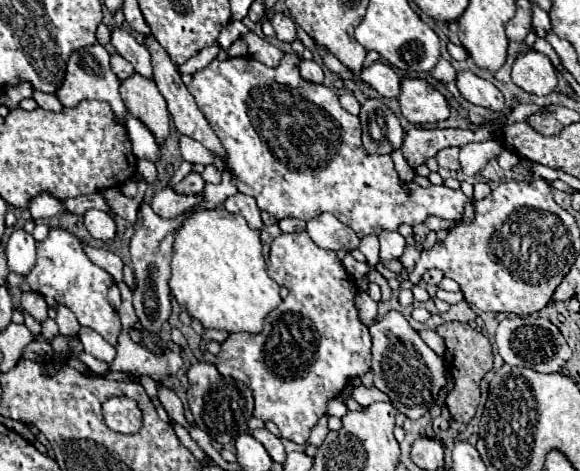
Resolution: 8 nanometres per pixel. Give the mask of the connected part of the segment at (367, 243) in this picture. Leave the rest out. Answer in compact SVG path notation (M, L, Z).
M368 235L368 237L364 237L362 241L360 241L360 247L358 247L364 255L366 255L366 261L368 261L368 265L376 265L378 263L378 255L380 255L380 243L378 243L378 237L376 235Z

